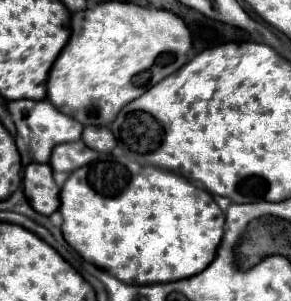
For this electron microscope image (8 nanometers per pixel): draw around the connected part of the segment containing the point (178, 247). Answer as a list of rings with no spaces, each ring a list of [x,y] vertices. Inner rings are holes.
[[[101,155],[101,159],[73,171],[63,189],[61,189],[61,215],[63,215],[63,225],[61,225],[61,231],[63,231],[63,239],[89,263],[93,263],[95,267],[107,271],[109,275],[115,275],[119,281],[123,283],[129,283],[129,285],[153,285],[153,283],[169,283],[169,281],[177,281],[177,279],[187,279],[187,277],[193,277],[197,273],[201,273],[213,259],[215,259],[215,251],[217,251],[217,245],[221,243],[221,237],[223,237],[223,223],[225,223],[225,215],[223,211],[219,209],[219,205],[213,201],[213,195],[193,183],[187,183],[185,179],[169,173],[169,171],[163,171],[163,169],[157,169],[157,167],[143,167],[141,163],[131,163],[131,159],[127,157],[115,157],[115,155]]]

